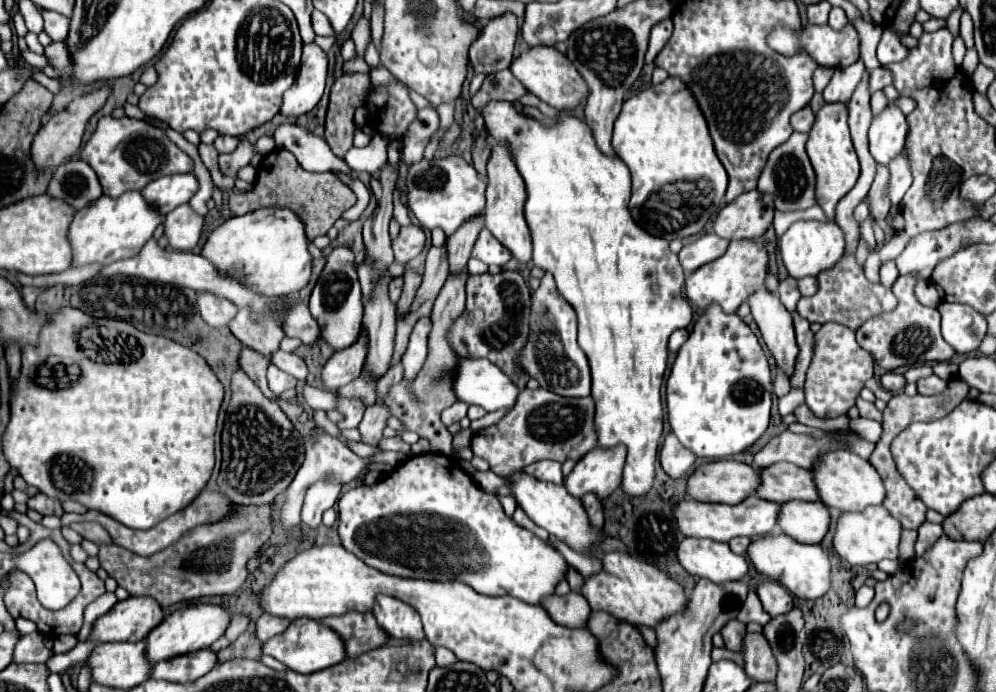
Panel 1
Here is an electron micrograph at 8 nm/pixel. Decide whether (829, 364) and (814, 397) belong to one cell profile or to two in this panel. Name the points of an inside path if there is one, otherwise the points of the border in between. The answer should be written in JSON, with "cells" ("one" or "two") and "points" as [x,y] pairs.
{"cells":"one","points":[[826,381]]}

